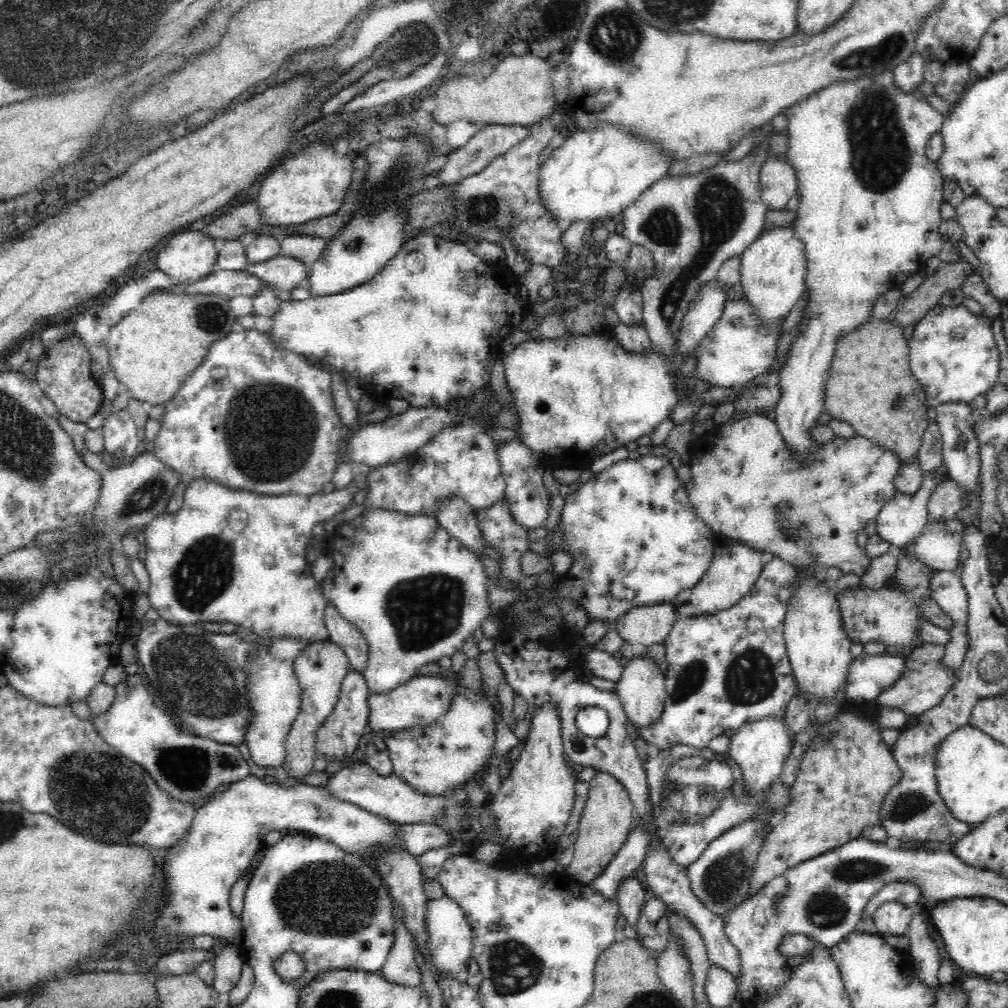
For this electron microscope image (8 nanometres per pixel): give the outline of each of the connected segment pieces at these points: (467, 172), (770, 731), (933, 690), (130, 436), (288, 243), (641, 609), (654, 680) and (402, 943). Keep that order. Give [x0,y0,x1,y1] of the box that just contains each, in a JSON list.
[[437,126,529,187],[726,716,793,791],[849,643,957,721],[103,410,142,462],[279,236,328,266],[615,601,676,645],[615,656,665,727],[380,897,422,987]]

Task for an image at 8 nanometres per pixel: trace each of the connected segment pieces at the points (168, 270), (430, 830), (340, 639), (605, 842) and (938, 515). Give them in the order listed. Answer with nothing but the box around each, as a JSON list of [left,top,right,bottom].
[[156,232,217,283],[400,824,452,857],[324,603,369,675],[565,773,634,884],[927,479,967,521]]

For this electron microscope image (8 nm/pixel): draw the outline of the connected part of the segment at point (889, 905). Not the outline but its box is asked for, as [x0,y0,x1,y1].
[874,902,915,936]

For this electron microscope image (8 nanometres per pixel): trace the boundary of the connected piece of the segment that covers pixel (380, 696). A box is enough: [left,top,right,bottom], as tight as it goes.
[367,676,454,731]

